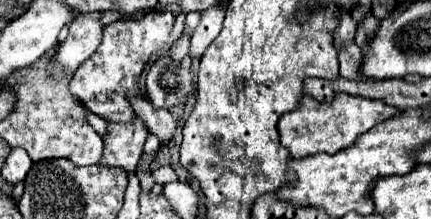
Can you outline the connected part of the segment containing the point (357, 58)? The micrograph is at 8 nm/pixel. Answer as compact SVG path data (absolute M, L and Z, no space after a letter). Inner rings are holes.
M355 42L343 44L339 50L339 64L341 64L341 76L349 80L359 78L359 68L361 68L361 48Z

